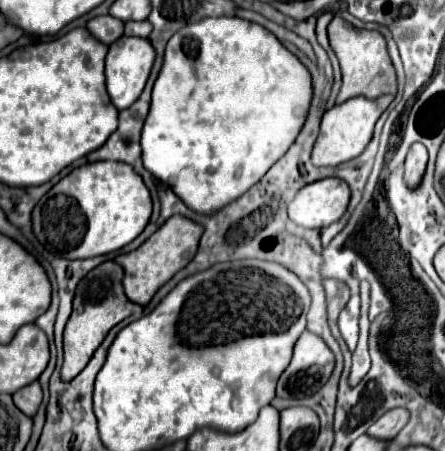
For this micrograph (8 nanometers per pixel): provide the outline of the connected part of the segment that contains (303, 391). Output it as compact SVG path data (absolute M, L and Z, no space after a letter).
M304 332L296 346L288 368L282 372L276 388L278 398L306 398L326 384L334 368L334 354L320 336Z

